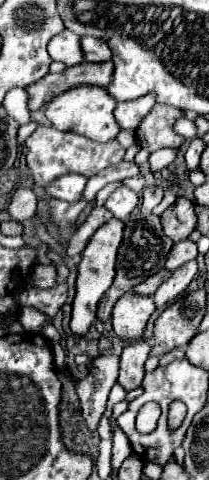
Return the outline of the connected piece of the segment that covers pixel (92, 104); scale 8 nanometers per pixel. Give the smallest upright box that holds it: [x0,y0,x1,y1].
[45,86,121,144]

